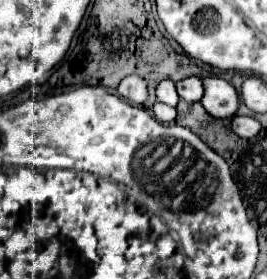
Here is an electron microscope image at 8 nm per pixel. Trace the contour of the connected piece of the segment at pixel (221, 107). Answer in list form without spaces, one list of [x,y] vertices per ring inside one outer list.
[[[203,78],[203,86],[205,86],[205,96],[201,104],[211,116],[231,118],[237,114],[239,94],[233,88],[233,84],[229,84],[223,78]]]

